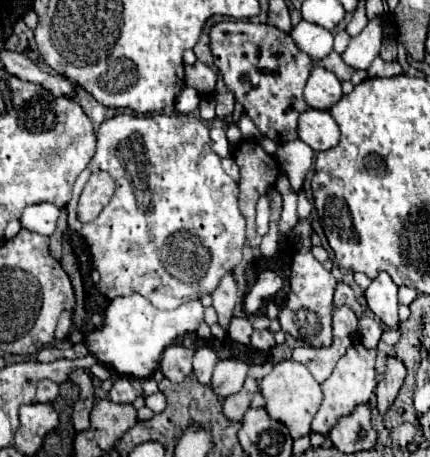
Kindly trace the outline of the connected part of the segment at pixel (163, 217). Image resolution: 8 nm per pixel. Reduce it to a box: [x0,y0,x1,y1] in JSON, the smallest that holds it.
[67,114,245,310]

